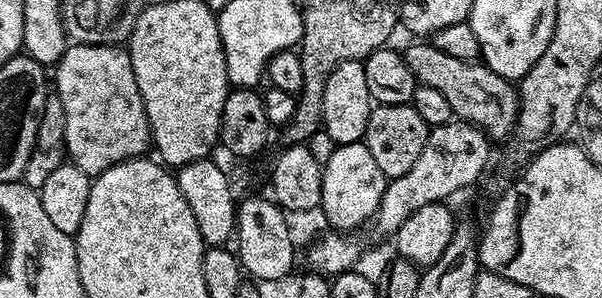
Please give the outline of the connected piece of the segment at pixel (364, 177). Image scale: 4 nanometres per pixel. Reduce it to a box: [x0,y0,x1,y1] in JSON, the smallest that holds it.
[320,141,387,231]

